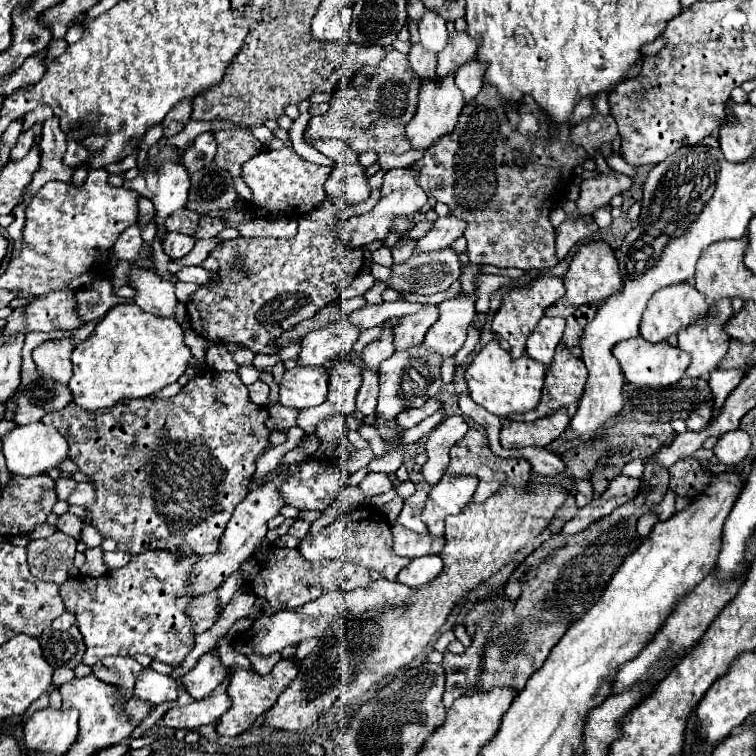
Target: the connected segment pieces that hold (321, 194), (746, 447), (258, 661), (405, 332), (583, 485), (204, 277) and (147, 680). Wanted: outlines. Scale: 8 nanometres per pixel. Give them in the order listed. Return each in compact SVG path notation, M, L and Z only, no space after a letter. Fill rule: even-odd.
M284 147L280 151L262 151L250 161L246 161L242 165L242 177L254 193L252 197L254 207L258 211L266 211L266 213L256 213L256 215L266 217L268 213L286 213L292 217L300 217L316 209L326 199L324 183L330 177L330 169L316 163L308 163L290 147Z
M730 431L730 433L724 433L718 443L714 445L714 455L718 457L720 463L728 465L728 467L734 467L738 463L744 461L744 457L748 455L752 447L752 439L746 431Z
M280 653L270 655L270 657L256 657L256 655L250 655L250 661L252 661L256 673L260 673L260 675L268 675L268 673L272 671L272 667L280 661Z
M426 305L414 315L402 317L400 325L394 327L394 351L408 351L424 341L426 331L438 319L438 307Z
M574 481L574 489L576 489L576 505L584 507L590 499L592 499L592 485L586 481Z
M202 265L182 267L182 269L176 273L176 279L178 279L178 281L196 283L196 285L204 285L204 283L208 283L208 277L210 277L210 271L208 271L208 269L204 269Z
M144 669L140 673L140 677L136 679L134 695L138 699L150 701L152 705L158 705L158 703L164 703L164 701L176 701L178 689L176 689L176 681L172 677L160 675L152 669Z

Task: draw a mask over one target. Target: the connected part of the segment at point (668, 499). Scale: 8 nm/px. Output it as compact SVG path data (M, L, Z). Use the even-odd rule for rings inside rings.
M668 489L668 491L664 493L664 499L662 499L660 503L652 505L652 511L656 513L658 521L666 521L666 519L670 519L670 517L676 513L676 509L674 509L674 499L676 499L676 493L674 493L672 489Z

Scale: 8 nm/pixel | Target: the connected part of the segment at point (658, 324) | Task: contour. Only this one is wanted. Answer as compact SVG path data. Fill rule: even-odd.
M680 283L680 285L672 285L672 287L664 287L660 291L656 291L656 295L652 297L652 301L648 303L642 323L640 323L640 335L650 341L650 343L658 343L658 341L666 341L672 335L678 335L680 329L704 319L708 313L708 305L702 305L702 295L688 283Z

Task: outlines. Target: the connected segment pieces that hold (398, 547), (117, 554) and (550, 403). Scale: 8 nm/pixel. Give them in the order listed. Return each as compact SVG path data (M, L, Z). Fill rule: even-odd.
M392 525L394 553L406 559L416 559L424 555L438 555L444 547L444 537L432 537L430 533L414 533L400 525Z
M114 551L114 553L104 553L104 565L108 567L108 571L112 569L120 569L128 563L128 553L122 551Z
M556 347L554 361L546 373L540 405L528 413L516 413L510 419L530 423L552 415L560 407L568 409L576 405L584 393L586 379L588 379L588 371L582 359L574 357L566 347Z

